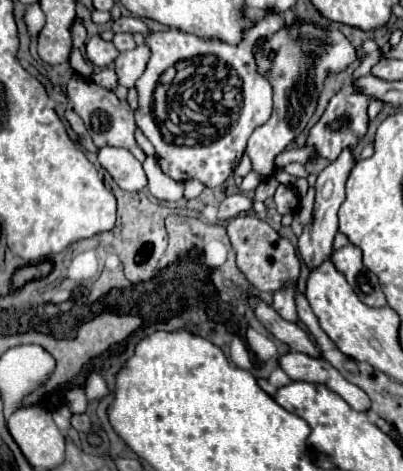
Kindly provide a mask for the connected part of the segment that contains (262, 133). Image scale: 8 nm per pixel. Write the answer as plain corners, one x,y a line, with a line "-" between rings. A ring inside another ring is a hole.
297,25
297,27
285,27
285,31
279,31
275,35
265,37
263,51
257,55
257,69
261,75
265,75
273,85
273,115
271,119
257,127
253,135
249,137
245,155
251,159
253,171
259,175
261,181
275,175
275,157
305,129
307,121
311,119
317,97
323,89
323,81
329,71
343,71
357,59
357,51
353,45
343,37
343,33
337,31
337,49
333,51
333,41
329,41
329,47
321,43
323,31
311,25
-
289,29
289,31
287,31
-
275,49
277,57
275,61
269,61
269,51

